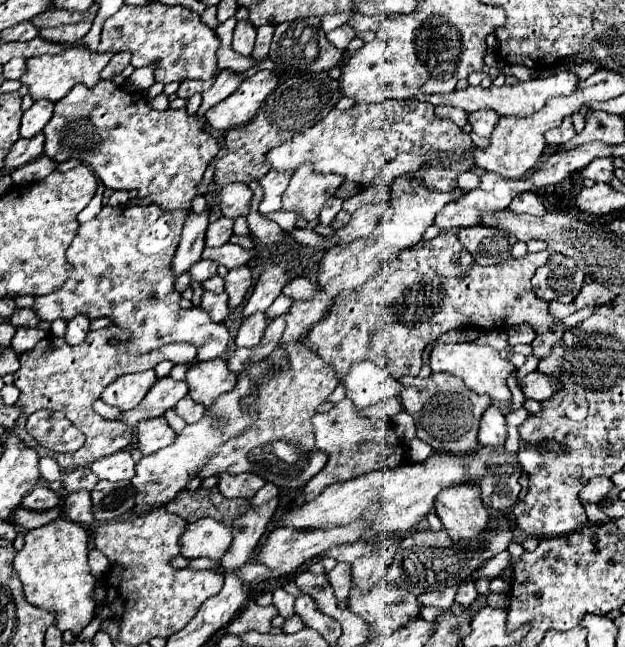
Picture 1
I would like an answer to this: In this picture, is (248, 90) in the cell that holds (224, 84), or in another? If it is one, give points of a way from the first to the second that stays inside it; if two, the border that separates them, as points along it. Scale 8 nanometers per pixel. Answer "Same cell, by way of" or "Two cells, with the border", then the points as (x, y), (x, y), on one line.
Two cells, with the border (208, 127), (205, 115), (209, 112), (209, 109), (224, 101), (229, 95), (232, 95), (244, 80)

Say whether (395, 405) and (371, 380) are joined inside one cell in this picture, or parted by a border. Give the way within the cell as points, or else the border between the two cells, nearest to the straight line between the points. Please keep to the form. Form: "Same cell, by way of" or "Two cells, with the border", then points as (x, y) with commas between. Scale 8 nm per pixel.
Two cells, with the border (360, 410), (366, 409), (367, 407), (370, 407), (371, 405), (378, 403), (379, 401), (384, 401), (385, 399), (398, 398)

